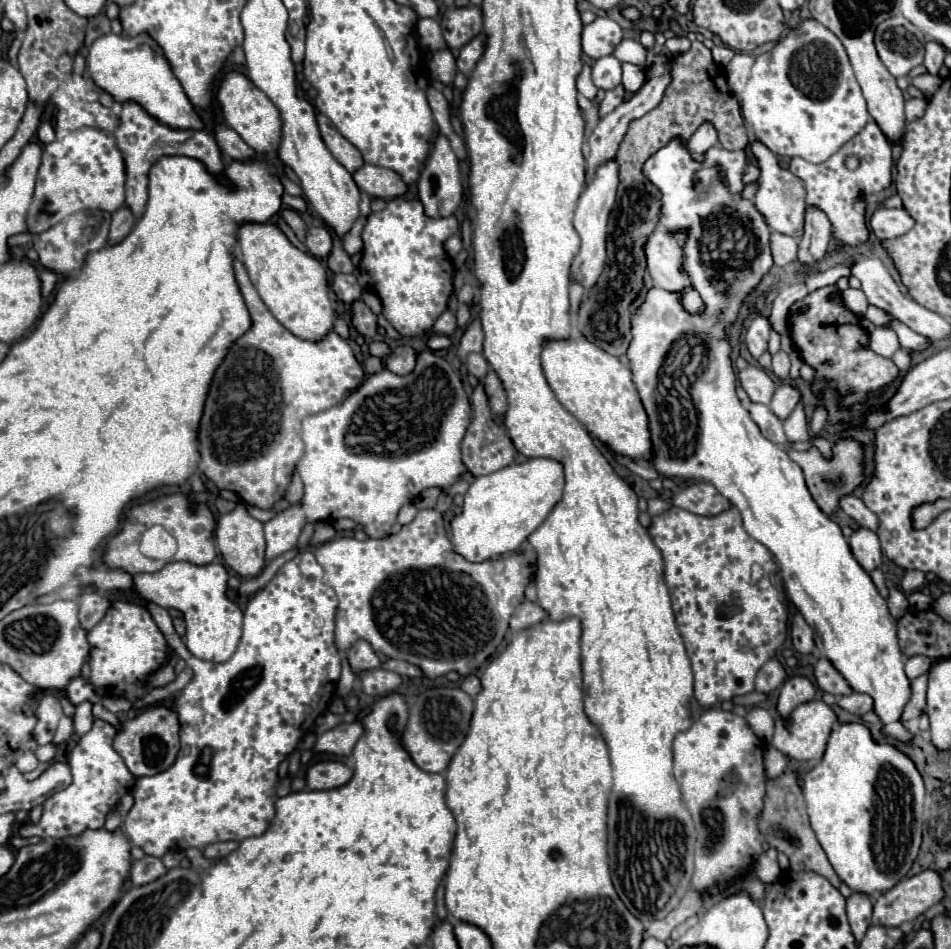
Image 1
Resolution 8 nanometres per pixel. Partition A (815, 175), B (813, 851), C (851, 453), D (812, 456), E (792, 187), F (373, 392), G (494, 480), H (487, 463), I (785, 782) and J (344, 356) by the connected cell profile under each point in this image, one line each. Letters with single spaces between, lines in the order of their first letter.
A
B I
C D
E
F
G
H
J

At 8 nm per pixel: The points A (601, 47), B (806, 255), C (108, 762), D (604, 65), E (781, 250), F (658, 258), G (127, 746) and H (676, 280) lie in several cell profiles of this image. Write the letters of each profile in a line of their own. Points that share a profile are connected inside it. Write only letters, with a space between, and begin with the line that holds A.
A
B
C
D
E
F H
G

